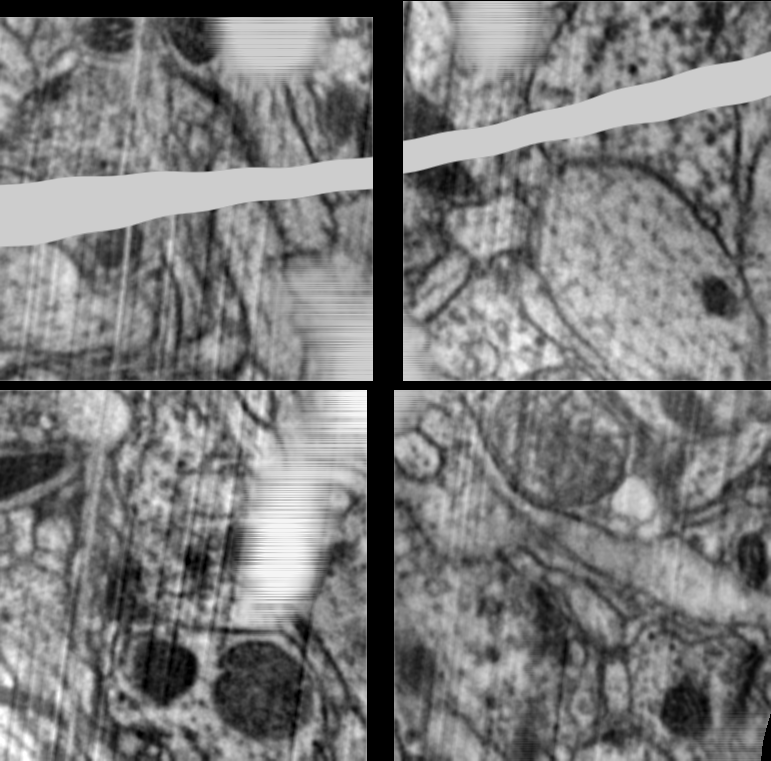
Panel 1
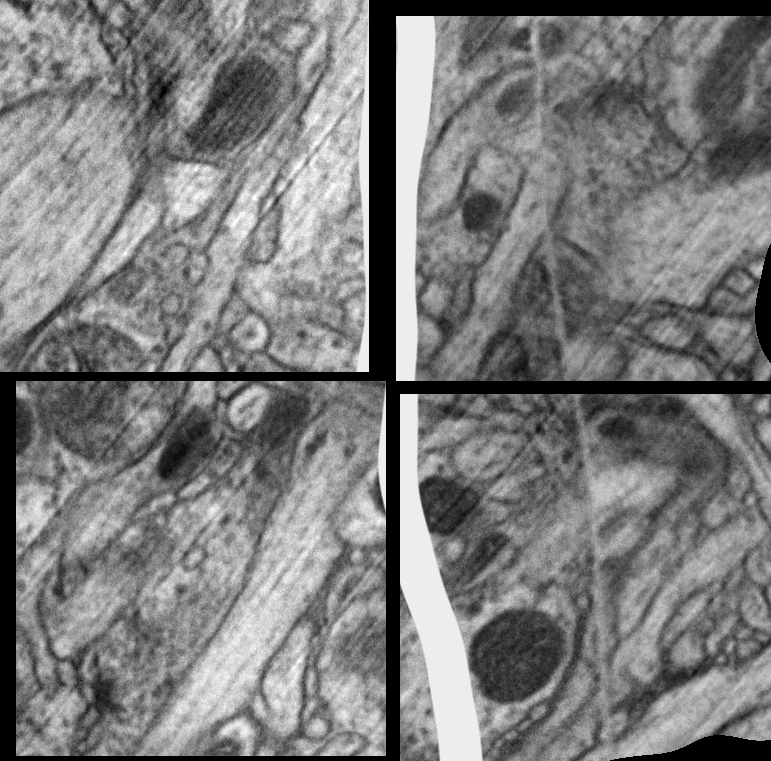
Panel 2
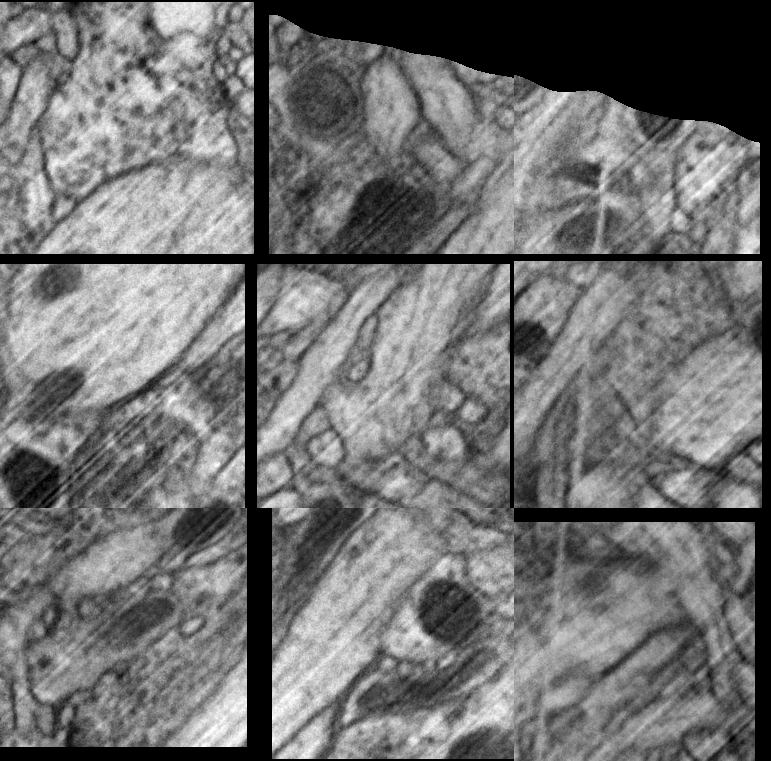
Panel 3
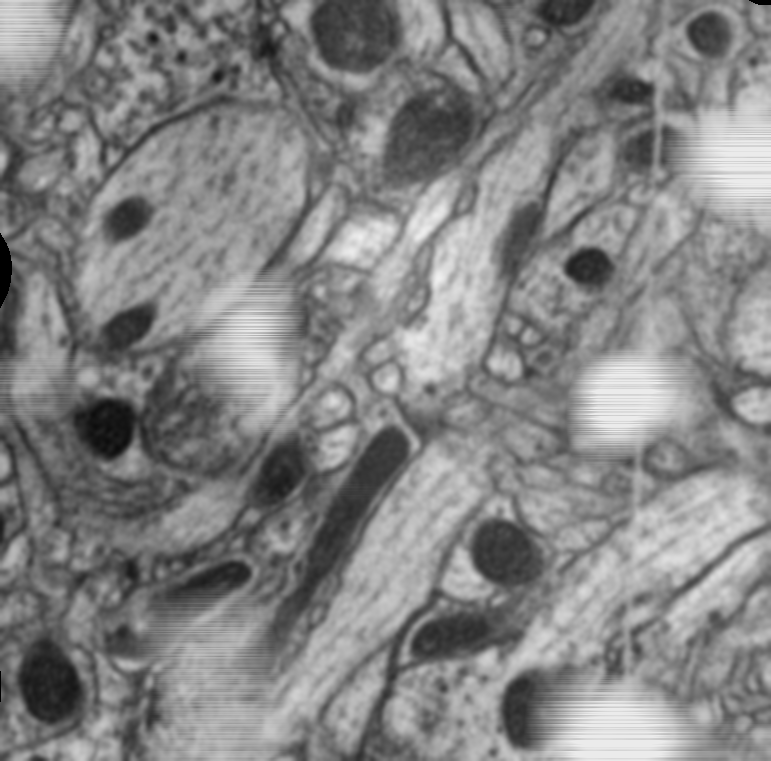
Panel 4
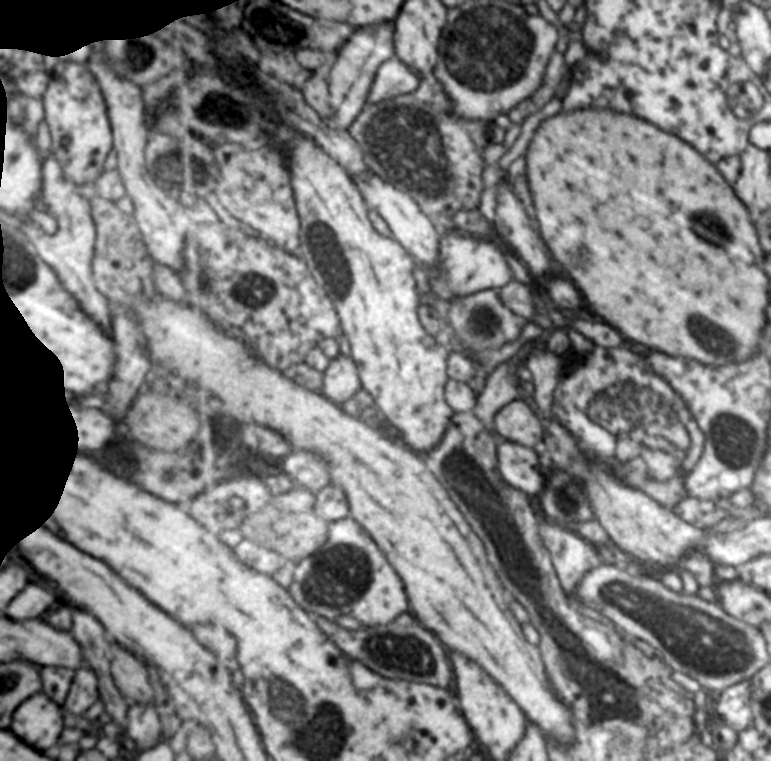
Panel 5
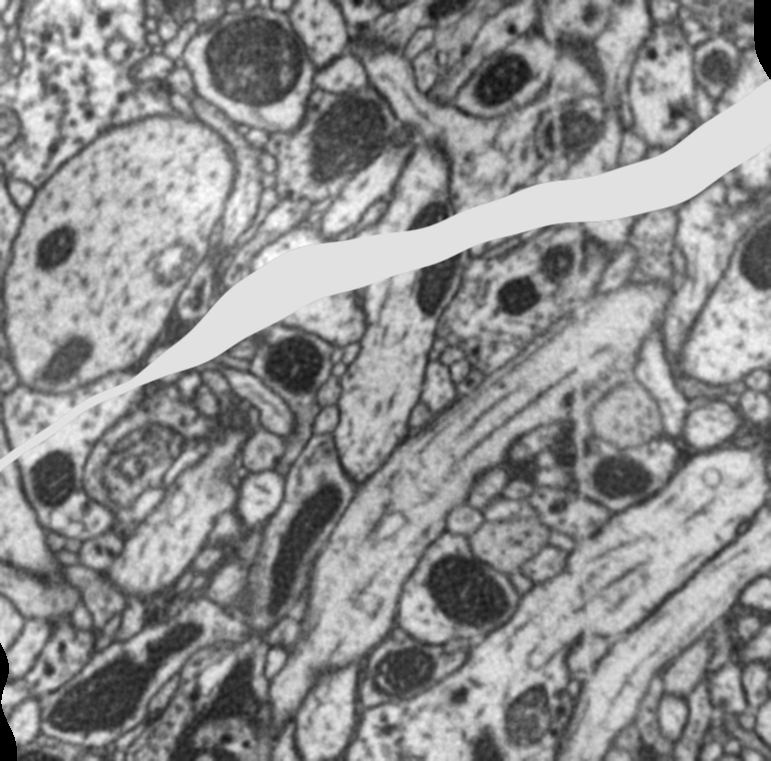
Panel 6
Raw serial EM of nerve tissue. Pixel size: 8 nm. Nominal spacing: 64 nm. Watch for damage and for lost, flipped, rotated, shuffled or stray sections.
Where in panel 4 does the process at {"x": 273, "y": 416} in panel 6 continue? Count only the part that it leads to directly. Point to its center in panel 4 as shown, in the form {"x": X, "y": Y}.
{"x": 359, "y": 386}

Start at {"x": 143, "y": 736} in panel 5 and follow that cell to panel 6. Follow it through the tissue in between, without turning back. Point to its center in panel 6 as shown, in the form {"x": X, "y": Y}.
{"x": 674, "y": 710}

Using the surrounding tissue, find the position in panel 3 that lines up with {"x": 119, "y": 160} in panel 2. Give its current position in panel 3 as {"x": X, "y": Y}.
{"x": 228, "y": 246}

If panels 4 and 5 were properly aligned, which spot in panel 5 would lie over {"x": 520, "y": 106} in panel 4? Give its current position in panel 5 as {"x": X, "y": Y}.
{"x": 322, "y": 127}

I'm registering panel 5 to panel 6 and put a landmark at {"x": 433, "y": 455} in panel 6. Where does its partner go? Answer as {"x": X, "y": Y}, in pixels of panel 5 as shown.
{"x": 351, "y": 446}

